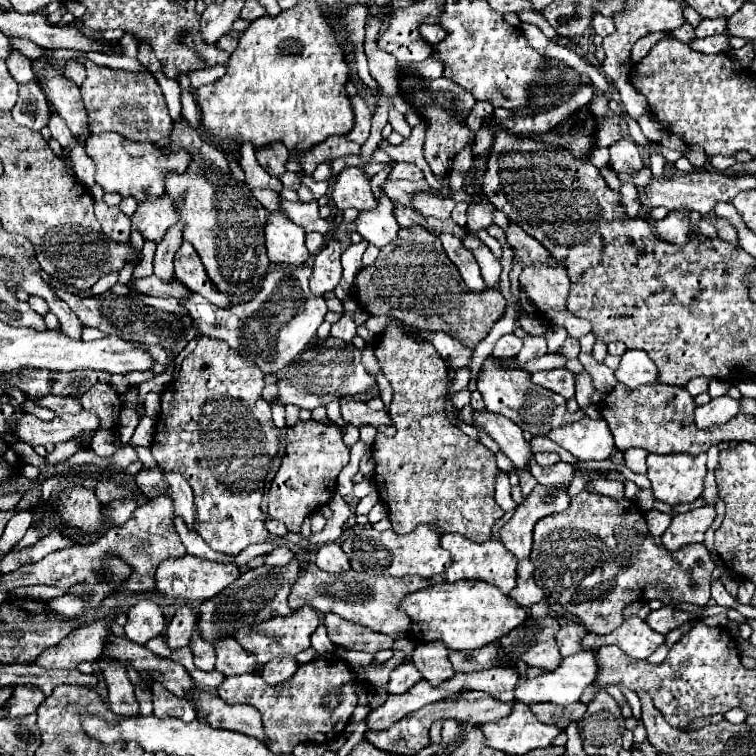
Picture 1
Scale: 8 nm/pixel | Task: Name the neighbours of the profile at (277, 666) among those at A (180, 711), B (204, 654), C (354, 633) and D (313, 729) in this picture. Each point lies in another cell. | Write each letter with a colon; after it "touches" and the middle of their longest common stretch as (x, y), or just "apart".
A: apart
B: apart
C: apart
D: touches (277, 684)

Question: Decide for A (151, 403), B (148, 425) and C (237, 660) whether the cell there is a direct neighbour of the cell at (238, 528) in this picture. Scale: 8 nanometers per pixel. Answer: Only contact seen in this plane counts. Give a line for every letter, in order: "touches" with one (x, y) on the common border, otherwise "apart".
A: touches (159, 406)
B: touches (154, 433)
C: apart

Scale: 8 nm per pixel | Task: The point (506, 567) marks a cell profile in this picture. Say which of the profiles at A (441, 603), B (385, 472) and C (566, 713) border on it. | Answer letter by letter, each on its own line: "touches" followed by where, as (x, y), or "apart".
A: touches (476, 580)
B: touches (466, 537)
C: apart

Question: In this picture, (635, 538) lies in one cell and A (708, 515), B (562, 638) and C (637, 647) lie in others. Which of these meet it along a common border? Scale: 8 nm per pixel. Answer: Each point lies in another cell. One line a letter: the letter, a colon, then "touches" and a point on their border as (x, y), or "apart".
A: touches (680, 548)
B: touches (577, 621)
C: touches (609, 632)

